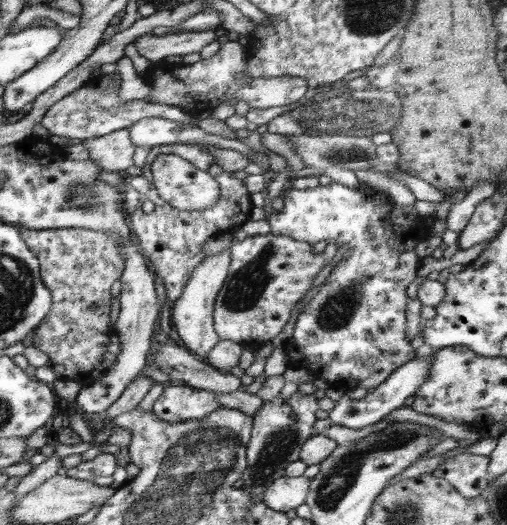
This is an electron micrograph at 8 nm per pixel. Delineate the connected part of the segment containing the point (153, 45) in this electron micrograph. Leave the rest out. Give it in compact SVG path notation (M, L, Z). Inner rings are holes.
M206 30L203 32L170 32L162 36L156 36L153 35L152 32L148 32L137 38L135 42L131 42L129 46L136 45L139 56L144 56L146 60L156 64L157 62L165 61L169 56L183 57L185 54L191 54L191 52L200 53L207 44L211 44L214 40L217 40L219 35L220 31L218 30Z

